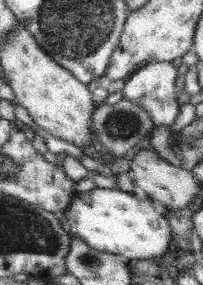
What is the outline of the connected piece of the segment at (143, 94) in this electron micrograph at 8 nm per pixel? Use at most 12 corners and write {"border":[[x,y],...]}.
{"border":[[171,61],[144,64],[123,86],[155,127],[179,115],[177,69]]}

